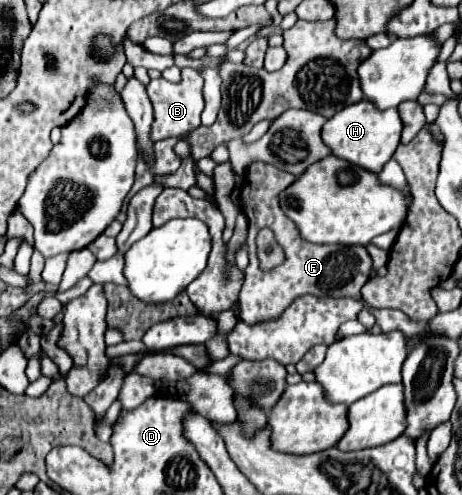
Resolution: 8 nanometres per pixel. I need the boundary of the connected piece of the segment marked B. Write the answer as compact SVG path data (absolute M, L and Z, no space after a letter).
M193 68L181 70L181 82L169 82L165 78L157 78L157 80L151 80L147 84L147 94L153 102L153 112L155 112L155 120L151 124L151 140L153 142L163 140L163 138L183 136L201 124L199 116L205 108L201 88L203 88L203 78Z

